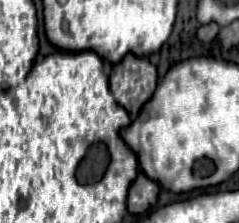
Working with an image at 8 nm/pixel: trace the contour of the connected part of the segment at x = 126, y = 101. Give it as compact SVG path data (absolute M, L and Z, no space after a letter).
M126 55L110 71L110 89L116 101L130 113L134 119L142 105L152 97L158 83L156 67L142 57Z

